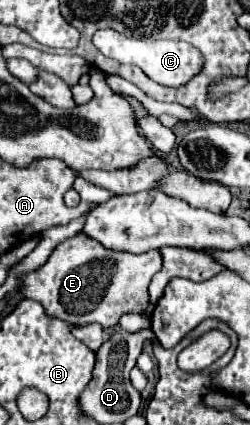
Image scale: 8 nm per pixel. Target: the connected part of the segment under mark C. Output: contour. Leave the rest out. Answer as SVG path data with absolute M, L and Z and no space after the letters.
M131 39L139 67L157 83L179 87L201 69L201 53L185 41L143 41Z

